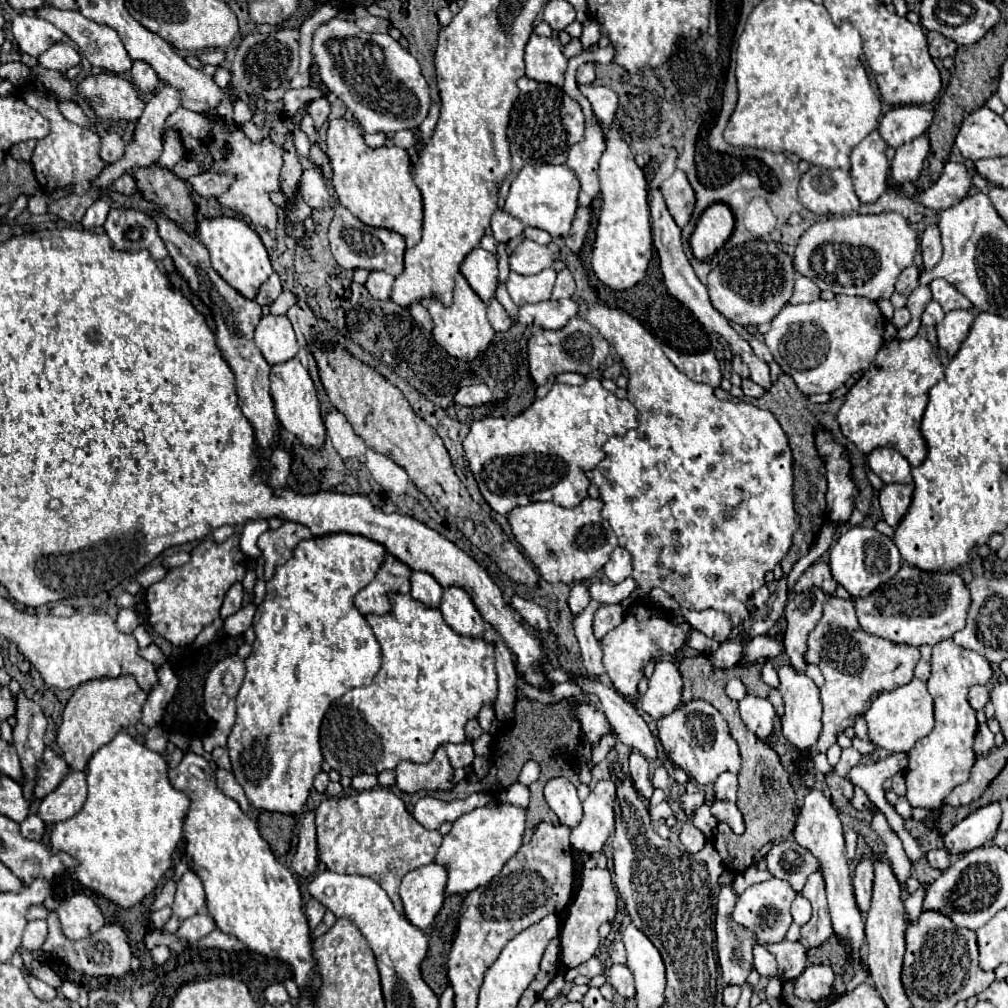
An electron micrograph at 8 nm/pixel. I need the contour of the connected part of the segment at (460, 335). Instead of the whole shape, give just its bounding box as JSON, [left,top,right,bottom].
[419,273,495,361]

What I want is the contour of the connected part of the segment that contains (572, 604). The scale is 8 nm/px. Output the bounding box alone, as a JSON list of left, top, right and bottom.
[569,583,589,615]

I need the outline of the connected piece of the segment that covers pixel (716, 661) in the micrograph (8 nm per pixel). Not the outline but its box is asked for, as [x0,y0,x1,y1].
[709,635,745,669]

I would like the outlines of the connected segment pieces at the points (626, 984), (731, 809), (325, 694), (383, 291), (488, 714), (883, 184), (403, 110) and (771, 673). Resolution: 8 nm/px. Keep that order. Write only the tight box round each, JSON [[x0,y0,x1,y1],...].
[[609,965,635,999],[711,801,745,835],[227,533,385,815],[365,271,395,301],[477,705,495,733],[851,131,889,205],[313,17,431,133],[761,659,779,687]]

